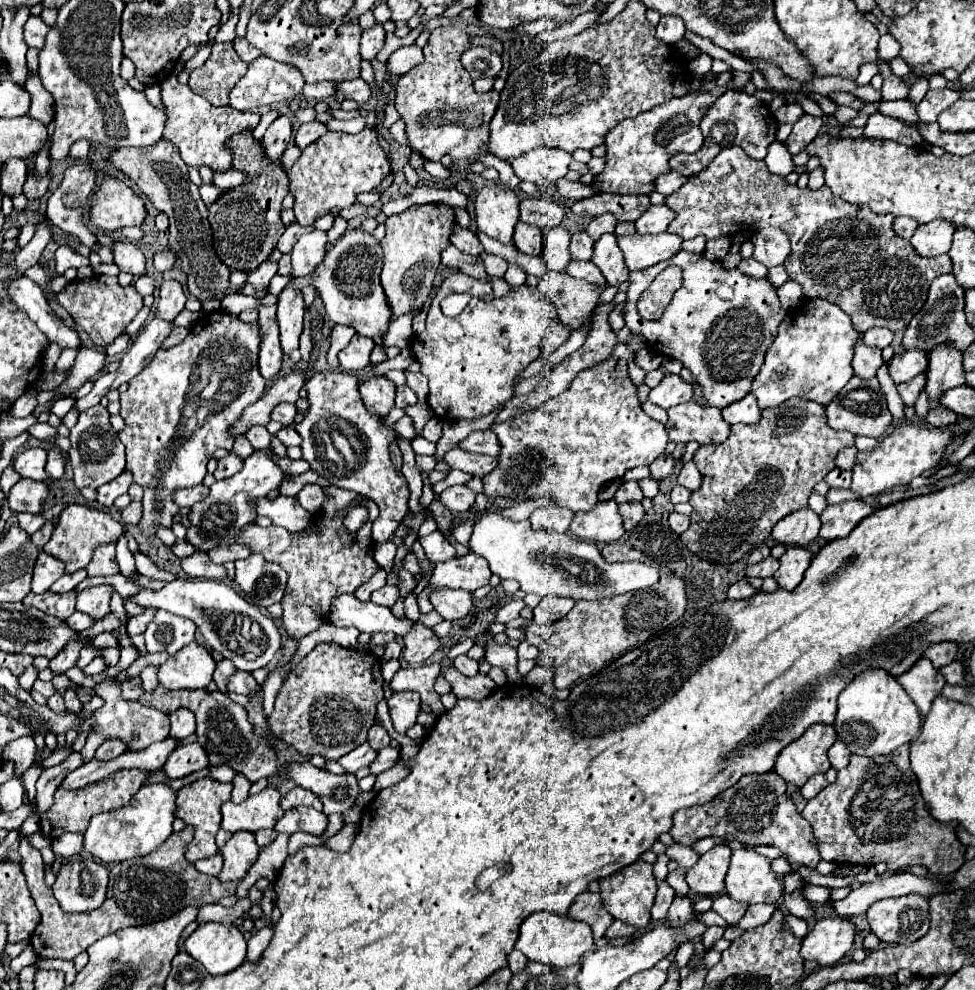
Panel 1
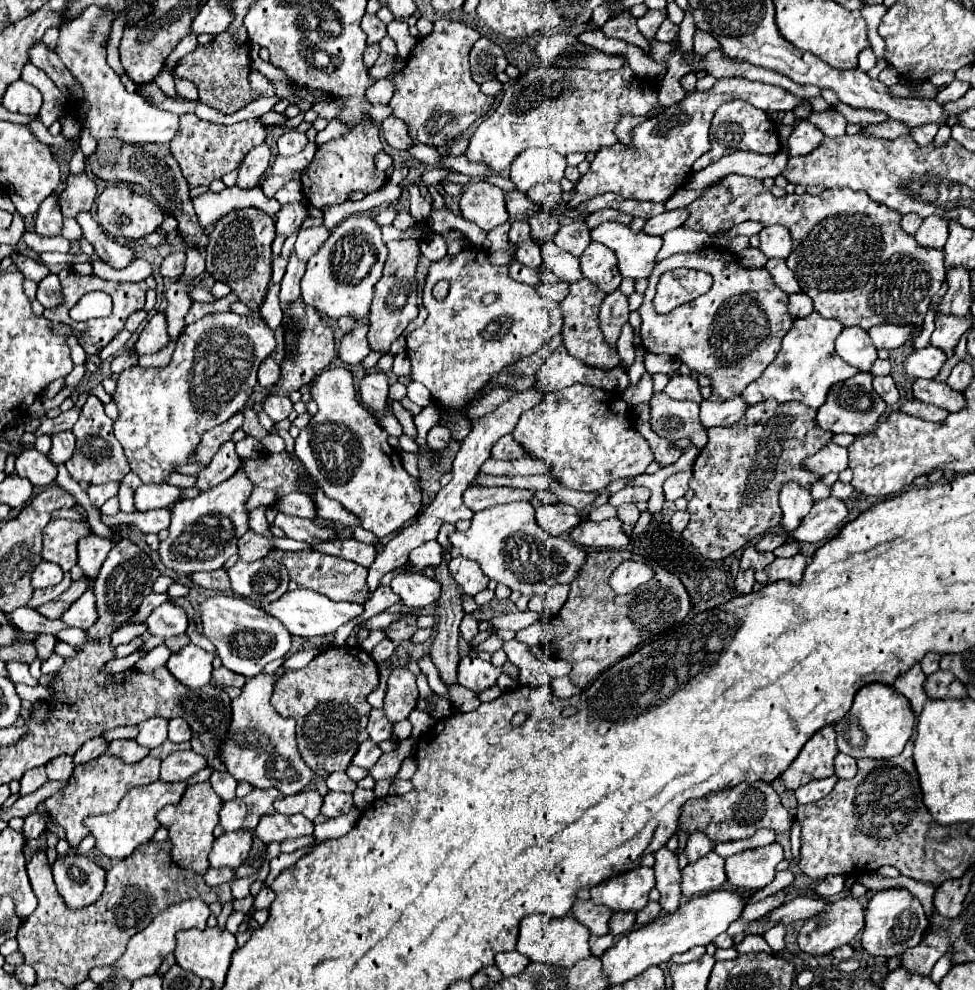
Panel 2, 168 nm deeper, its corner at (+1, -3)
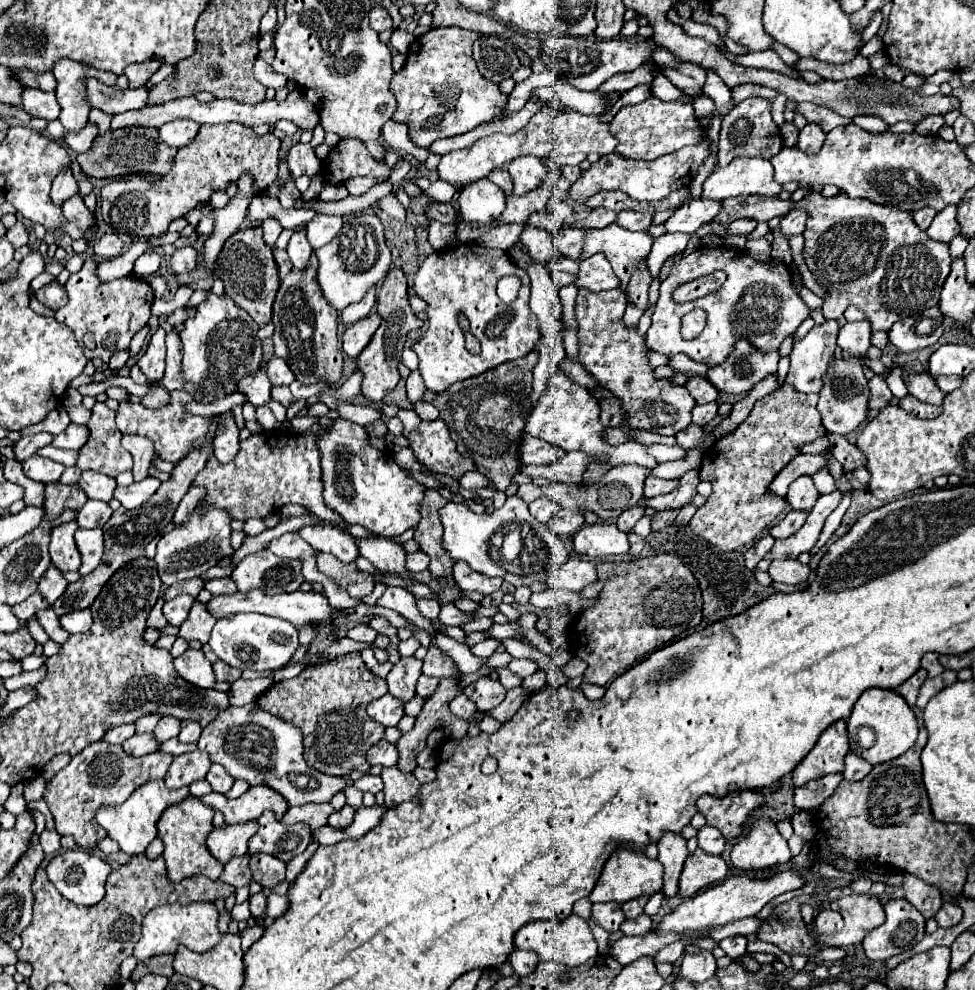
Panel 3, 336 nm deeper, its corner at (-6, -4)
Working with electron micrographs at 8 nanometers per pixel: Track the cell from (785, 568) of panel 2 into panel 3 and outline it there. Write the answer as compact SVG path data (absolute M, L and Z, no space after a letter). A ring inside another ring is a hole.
M776 560L770 564L768 574L772 576L774 582L784 582L784 584L802 584L810 576L810 568L798 560Z

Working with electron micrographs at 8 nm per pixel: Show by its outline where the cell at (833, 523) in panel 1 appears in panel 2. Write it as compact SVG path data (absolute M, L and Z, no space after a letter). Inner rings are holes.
M827 497L827 499L815 501L809 515L791 533L791 537L799 543L825 541L827 535L833 537L837 533L837 527L845 521L845 517L847 517L847 507L841 499Z

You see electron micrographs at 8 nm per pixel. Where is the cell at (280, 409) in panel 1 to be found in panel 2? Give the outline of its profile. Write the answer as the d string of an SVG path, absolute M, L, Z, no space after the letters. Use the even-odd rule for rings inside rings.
M265 395L263 397L263 409L265 413L277 423L289 417L289 413L293 411L293 403L289 401L289 397L281 397L281 395Z

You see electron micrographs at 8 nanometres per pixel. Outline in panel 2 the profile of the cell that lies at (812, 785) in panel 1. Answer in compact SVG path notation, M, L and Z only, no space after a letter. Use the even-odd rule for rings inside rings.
M837 775L833 777L827 777L827 779L817 779L817 781L811 781L803 787L799 787L795 791L795 797L797 797L797 803L813 803L813 801L819 801L823 799L825 795L829 795L829 791L835 787L837 783Z

